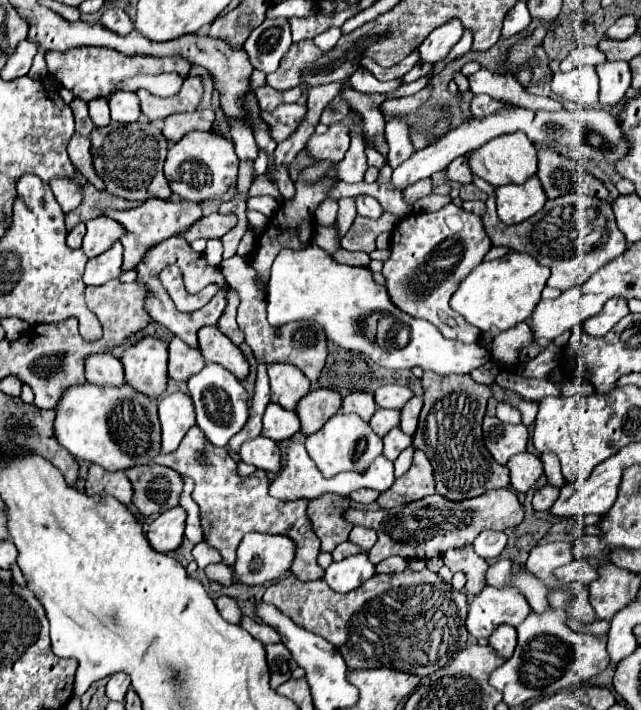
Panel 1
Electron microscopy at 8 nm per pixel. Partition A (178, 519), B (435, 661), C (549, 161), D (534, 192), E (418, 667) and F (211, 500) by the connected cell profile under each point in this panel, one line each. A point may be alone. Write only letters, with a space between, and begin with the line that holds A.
A
B E
C
D
F

